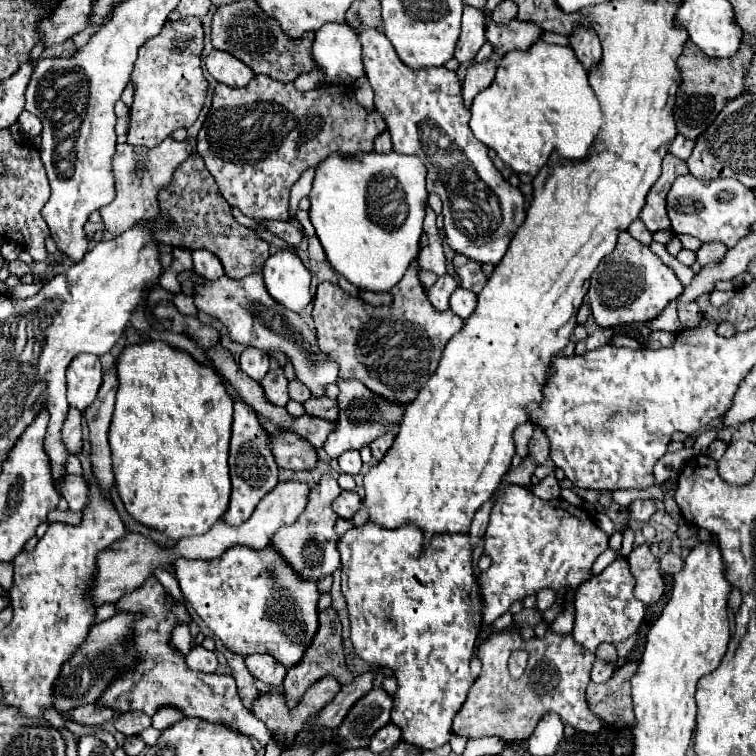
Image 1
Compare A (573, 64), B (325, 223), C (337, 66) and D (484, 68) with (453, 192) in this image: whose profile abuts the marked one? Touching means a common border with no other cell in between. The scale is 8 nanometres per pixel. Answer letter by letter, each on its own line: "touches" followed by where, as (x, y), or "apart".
A: touches (472, 132)
B: touches (422, 163)
C: touches (361, 52)
D: touches (462, 97)

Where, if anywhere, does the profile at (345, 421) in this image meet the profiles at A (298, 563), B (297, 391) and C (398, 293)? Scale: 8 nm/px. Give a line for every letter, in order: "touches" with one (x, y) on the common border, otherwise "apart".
A: apart
B: apart
C: touches (372, 390)

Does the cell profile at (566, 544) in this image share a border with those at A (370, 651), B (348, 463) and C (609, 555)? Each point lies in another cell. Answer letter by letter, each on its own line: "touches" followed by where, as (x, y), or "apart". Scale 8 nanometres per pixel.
A: touches (481, 600)
B: apart
C: touches (597, 559)

